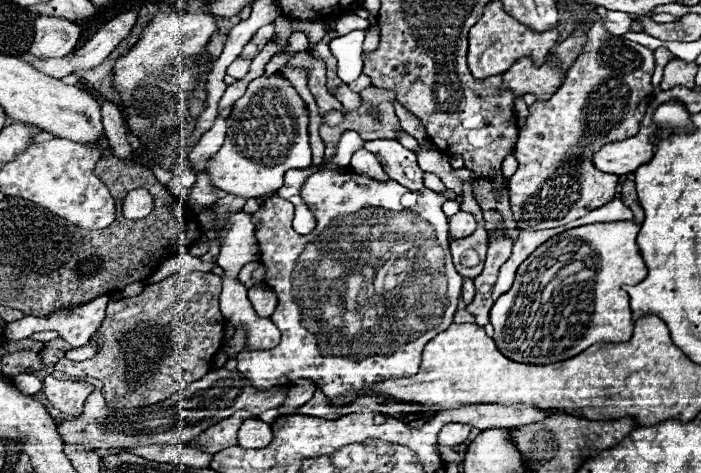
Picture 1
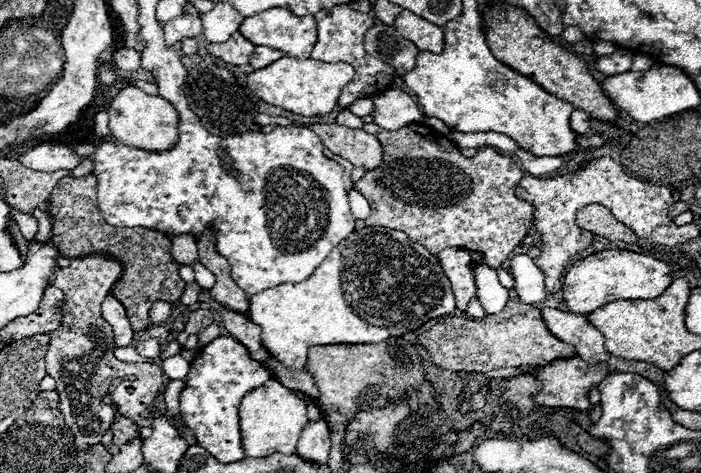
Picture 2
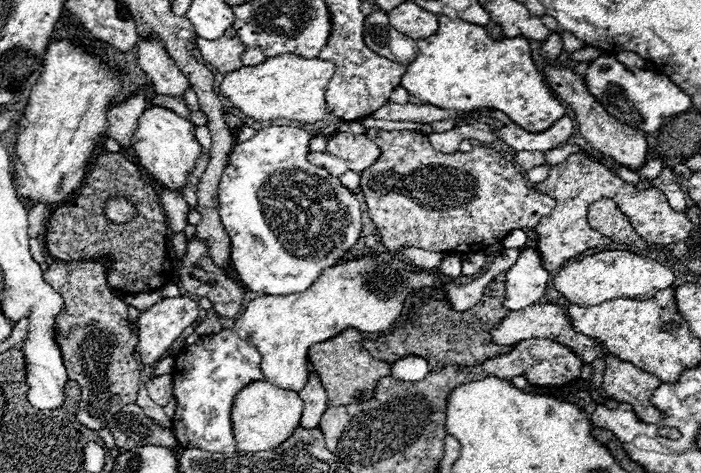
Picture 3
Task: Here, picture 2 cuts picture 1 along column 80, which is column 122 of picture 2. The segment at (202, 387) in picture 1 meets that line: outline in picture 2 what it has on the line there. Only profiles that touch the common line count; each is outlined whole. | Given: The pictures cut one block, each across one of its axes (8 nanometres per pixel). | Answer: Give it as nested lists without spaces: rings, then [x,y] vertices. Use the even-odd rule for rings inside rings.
[[[118,414],[116,420],[114,420],[114,424],[112,424],[112,436],[114,436],[112,442],[114,442],[116,446],[122,446],[122,444],[126,444],[128,440],[138,438],[140,432],[138,432],[138,426],[136,426],[130,418]]]

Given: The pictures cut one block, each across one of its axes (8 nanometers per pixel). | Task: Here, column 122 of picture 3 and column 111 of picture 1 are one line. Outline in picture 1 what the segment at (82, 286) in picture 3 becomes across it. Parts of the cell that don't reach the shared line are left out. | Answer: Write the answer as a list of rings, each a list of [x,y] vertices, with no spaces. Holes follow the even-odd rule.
[[[186,272],[174,274],[162,282],[146,286],[144,292],[138,296],[108,302],[104,324],[96,330],[96,334],[90,340],[92,344],[100,346],[98,354],[84,362],[60,360],[54,366],[54,370],[66,372],[70,376],[100,380],[104,384],[102,394],[106,398],[106,404],[110,404],[112,408],[138,408],[142,404],[162,402],[212,370],[214,354],[222,344],[226,324],[226,318],[218,310],[220,292],[222,292],[220,276],[212,272]]]

